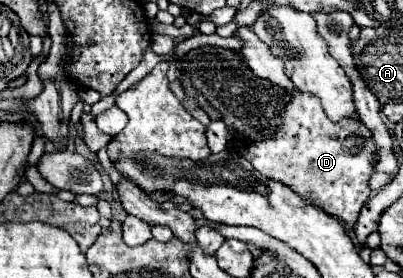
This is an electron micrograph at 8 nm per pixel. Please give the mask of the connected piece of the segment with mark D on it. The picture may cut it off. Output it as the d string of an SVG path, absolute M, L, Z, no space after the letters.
M296 91L294 99L282 113L282 127L274 139L262 143L242 143L240 155L264 177L290 185L300 195L310 195L326 213L354 225L362 205L370 197L370 175L378 161L378 145L366 125L354 117L334 123L322 109L316 95Z

